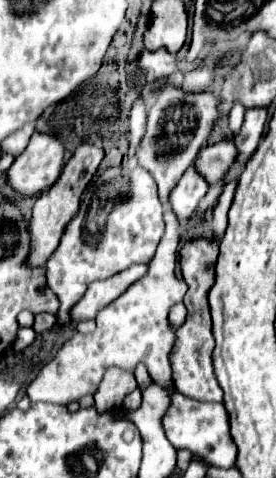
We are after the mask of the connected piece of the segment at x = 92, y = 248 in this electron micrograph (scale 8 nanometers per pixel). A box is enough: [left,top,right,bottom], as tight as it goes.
[47,166,163,328]

